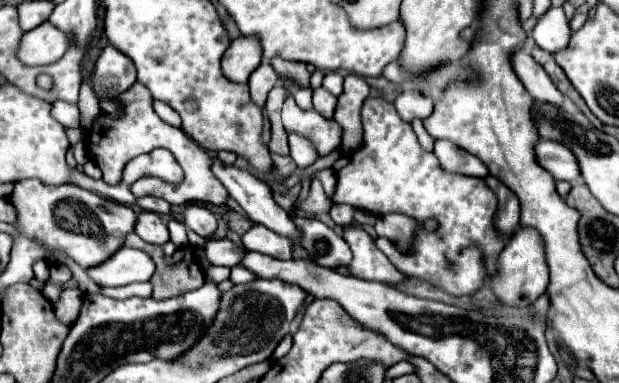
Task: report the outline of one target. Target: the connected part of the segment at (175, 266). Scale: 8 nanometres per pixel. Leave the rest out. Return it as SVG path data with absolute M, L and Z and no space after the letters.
M130 232L126 236L124 244L130 248L144 250L156 262L156 272L152 278L152 286L154 286L152 296L156 300L172 298L172 296L196 290L204 284L204 274L202 274L200 266L194 262L194 254L192 254L190 246L178 248L174 252L174 256L166 258L162 252L162 246L148 244L142 238L138 238L134 232Z

